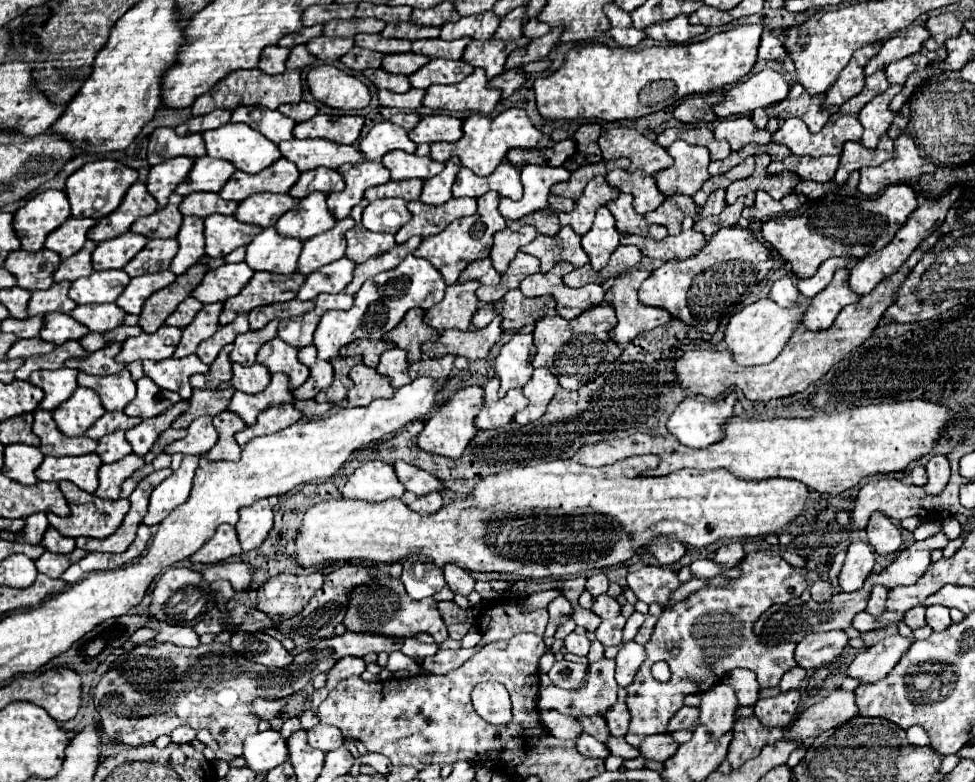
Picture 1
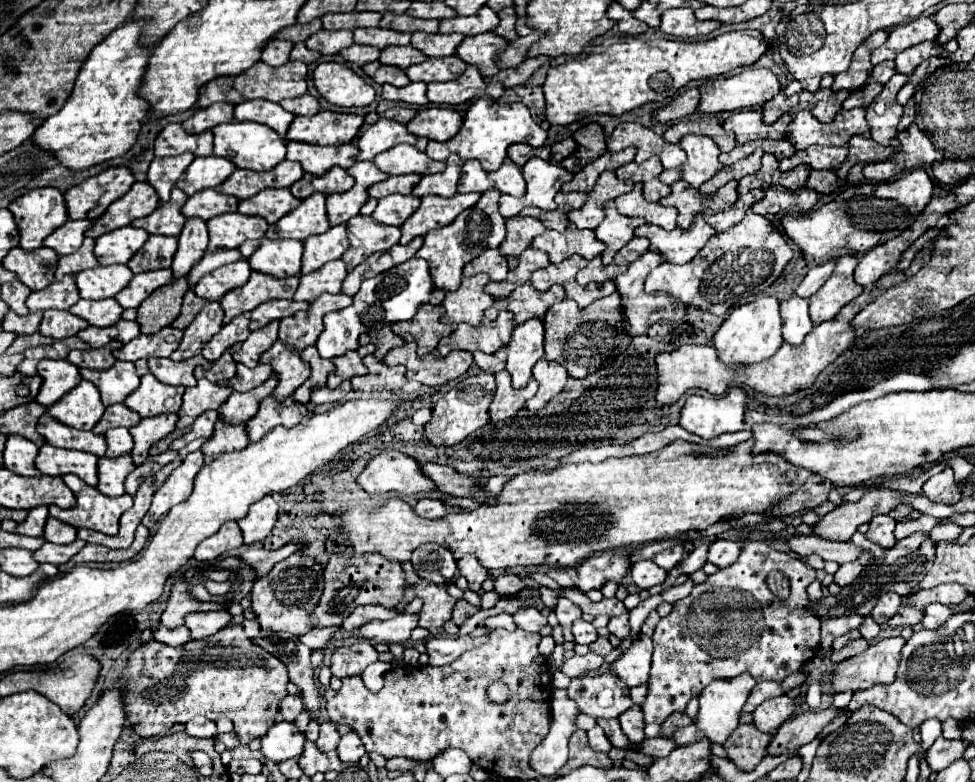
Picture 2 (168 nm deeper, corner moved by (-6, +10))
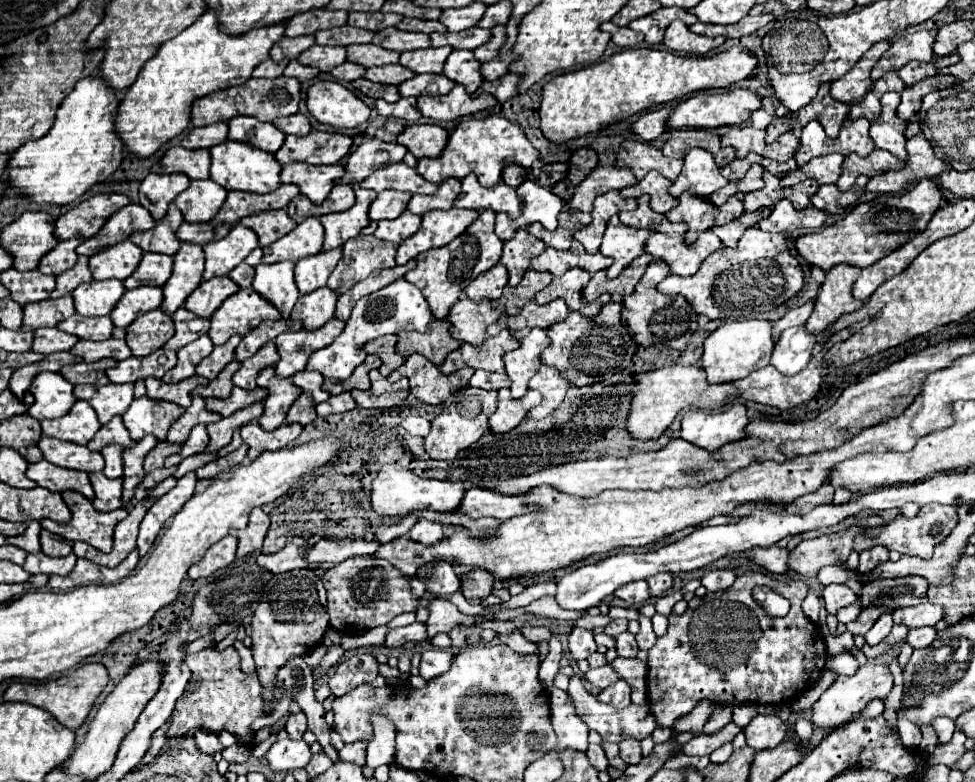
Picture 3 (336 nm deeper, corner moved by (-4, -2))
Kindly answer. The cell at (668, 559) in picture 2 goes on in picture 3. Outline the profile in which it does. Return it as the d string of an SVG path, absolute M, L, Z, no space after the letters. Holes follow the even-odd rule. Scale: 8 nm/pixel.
M656 573L656 575L648 577L646 581L650 587L650 597L660 597L660 595L664 595L664 591L668 591L672 587L672 575L670 573Z

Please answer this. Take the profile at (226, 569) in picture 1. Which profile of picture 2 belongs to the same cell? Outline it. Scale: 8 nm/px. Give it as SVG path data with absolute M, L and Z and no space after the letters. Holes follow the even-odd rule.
M288 543L276 551L266 551L266 549L248 549L240 555L240 561L250 565L250 569L254 569L254 573L258 573L258 577L264 577L278 561L284 561L286 557L290 557L294 551L298 551L300 545Z

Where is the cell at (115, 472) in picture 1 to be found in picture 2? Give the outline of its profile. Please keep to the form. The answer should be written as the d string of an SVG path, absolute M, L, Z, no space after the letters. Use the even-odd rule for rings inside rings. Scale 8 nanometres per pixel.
M126 453L124 457L118 459L108 459L108 457L100 457L98 459L98 491L102 491L104 495L110 497L118 497L124 493L124 481L126 475L130 471L134 471L134 461L130 457L130 453Z

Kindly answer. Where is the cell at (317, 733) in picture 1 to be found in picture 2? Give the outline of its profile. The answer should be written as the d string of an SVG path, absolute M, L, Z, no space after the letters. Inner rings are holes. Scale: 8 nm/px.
M324 721L320 723L320 737L316 739L316 745L320 751L332 751L338 747L340 741L340 733L336 729L336 725L332 721Z

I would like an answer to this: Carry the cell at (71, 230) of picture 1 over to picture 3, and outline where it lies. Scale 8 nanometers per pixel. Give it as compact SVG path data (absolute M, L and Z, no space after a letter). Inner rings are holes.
M68 239L60 241L50 253L46 253L38 265L38 271L44 275L60 275L72 265L76 265L76 247L82 243L82 239Z

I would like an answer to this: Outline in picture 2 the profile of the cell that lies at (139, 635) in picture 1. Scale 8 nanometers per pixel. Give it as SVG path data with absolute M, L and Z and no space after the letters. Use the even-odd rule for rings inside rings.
M158 625L158 629L154 631L154 639L158 639L160 643L166 643L166 645L182 645L182 643L190 641L190 633L184 625L178 629L166 629L164 625Z

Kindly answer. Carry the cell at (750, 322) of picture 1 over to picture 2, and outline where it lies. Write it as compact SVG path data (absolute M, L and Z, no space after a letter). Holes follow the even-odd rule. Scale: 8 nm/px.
M766 295L736 307L716 331L714 347L718 349L718 355L724 363L744 363L744 365L758 363L770 359L782 347L784 341L780 329L782 329L782 319L778 311L778 299Z

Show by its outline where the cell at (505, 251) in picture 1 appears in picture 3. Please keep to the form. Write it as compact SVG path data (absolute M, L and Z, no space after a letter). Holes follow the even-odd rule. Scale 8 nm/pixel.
M518 229L514 239L504 243L504 251L502 251L500 263L508 269L512 287L516 287L522 281L524 273L530 267L532 257L540 255L544 249L546 249L544 241L532 237L526 229Z

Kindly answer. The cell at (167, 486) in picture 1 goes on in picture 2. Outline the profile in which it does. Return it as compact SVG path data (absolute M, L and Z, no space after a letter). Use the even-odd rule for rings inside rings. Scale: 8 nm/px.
M194 451L182 461L182 465L178 469L174 469L170 473L170 477L164 481L164 485L154 493L150 511L142 519L142 523L148 529L152 529L156 525L156 521L164 513L168 513L174 505L178 505L178 503L182 503L190 497L192 487L194 487L194 477L196 477L196 473L200 471L202 465L204 465L202 451Z

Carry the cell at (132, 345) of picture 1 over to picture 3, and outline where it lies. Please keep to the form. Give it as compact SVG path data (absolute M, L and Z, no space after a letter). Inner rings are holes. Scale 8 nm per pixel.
M158 349L148 357L130 357L120 361L116 367L108 369L108 379L112 383L136 383L138 379L156 377L162 379L166 371L176 365L176 353Z

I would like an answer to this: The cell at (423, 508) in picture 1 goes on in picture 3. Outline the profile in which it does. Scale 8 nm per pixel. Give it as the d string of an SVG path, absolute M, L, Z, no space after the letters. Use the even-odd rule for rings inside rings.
M420 519L408 533L408 537L416 543L422 543L422 545L436 545L444 539L442 535L442 525L438 523L432 523L432 521L426 521L426 519Z

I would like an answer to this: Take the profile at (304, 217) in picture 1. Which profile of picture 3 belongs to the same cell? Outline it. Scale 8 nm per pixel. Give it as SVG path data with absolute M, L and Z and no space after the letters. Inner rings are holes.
M308 217L294 231L264 247L262 263L280 263L280 261L300 261L304 257L316 255L322 251L324 229L318 217Z

